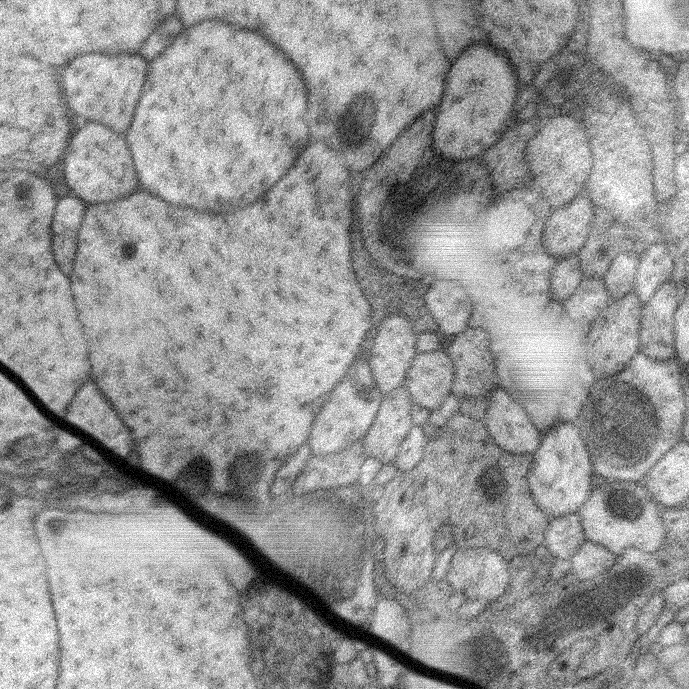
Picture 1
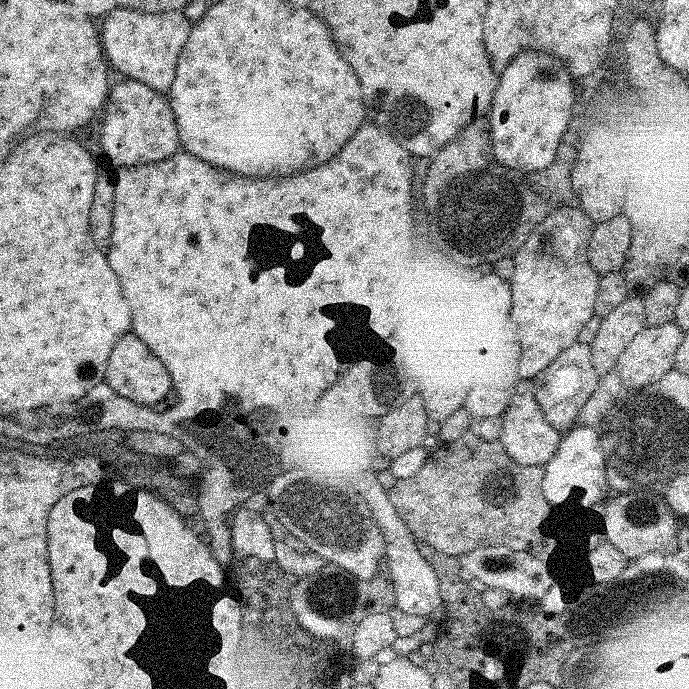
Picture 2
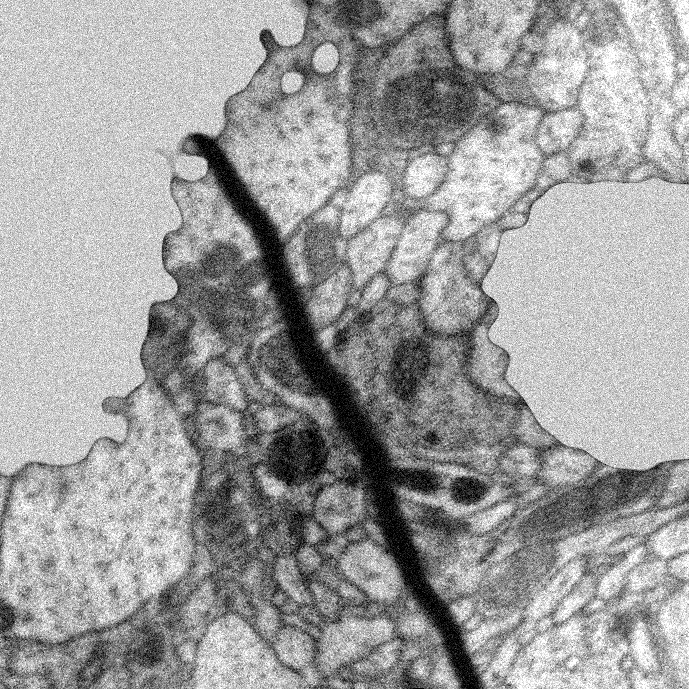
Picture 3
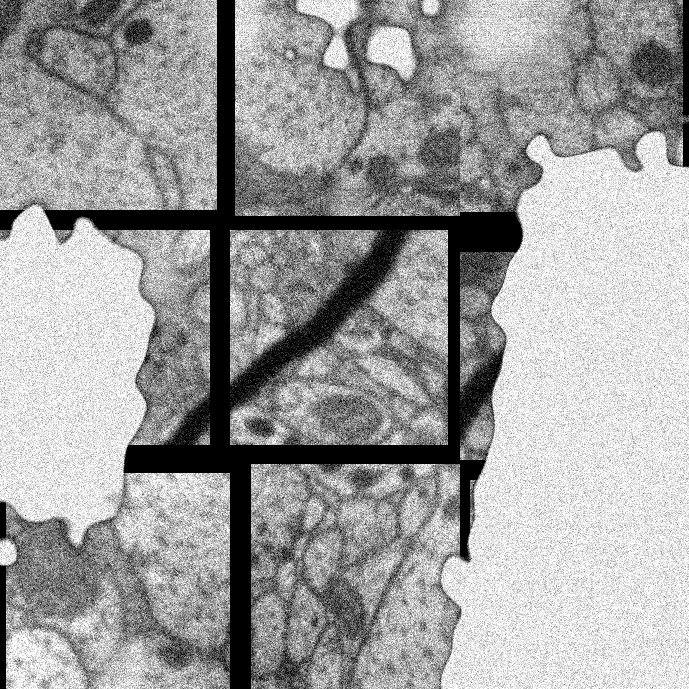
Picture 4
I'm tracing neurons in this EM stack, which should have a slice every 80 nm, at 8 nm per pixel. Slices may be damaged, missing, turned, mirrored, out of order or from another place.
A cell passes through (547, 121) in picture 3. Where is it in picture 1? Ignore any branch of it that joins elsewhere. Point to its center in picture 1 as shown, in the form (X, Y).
(568, 227)

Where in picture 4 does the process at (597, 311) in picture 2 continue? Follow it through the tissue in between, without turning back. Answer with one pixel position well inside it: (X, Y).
(577, 35)

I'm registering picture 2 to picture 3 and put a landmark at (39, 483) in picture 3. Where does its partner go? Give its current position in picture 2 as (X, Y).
(79, 610)

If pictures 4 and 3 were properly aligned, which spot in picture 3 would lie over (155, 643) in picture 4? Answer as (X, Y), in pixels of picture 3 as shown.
(370, 22)

